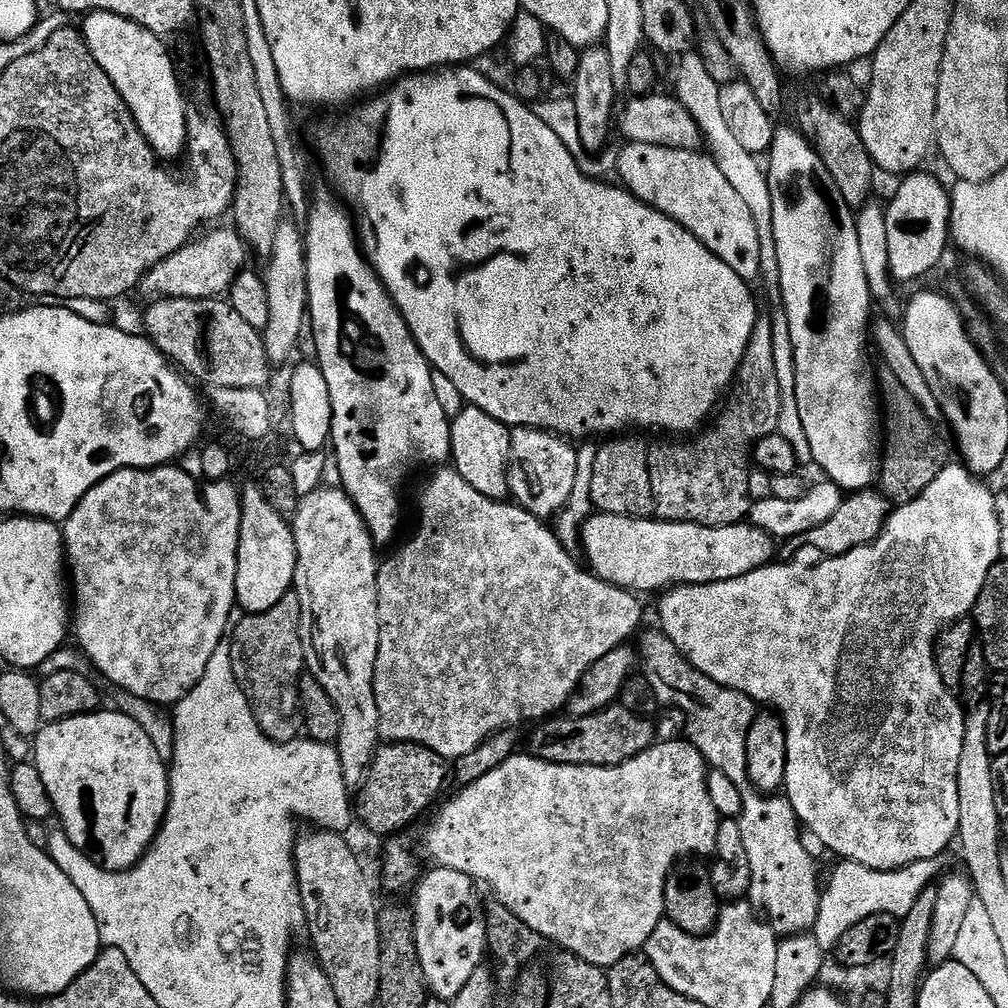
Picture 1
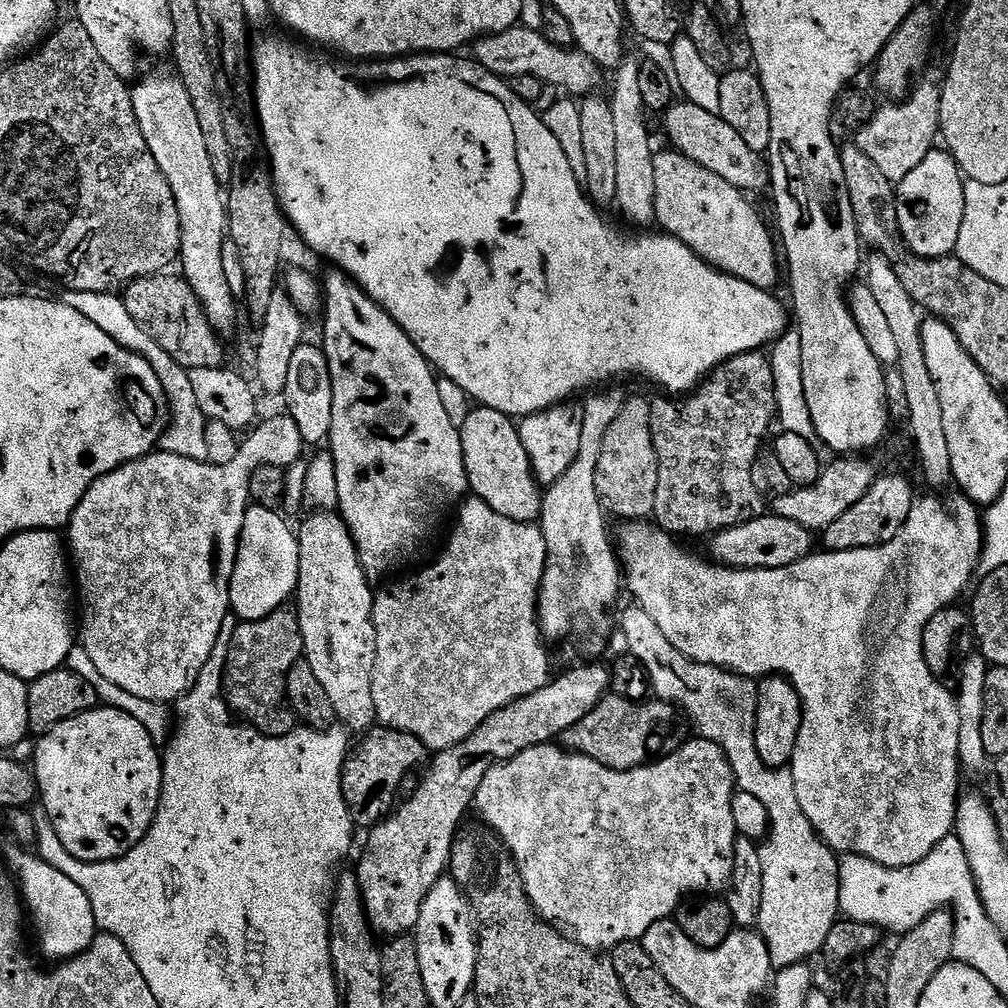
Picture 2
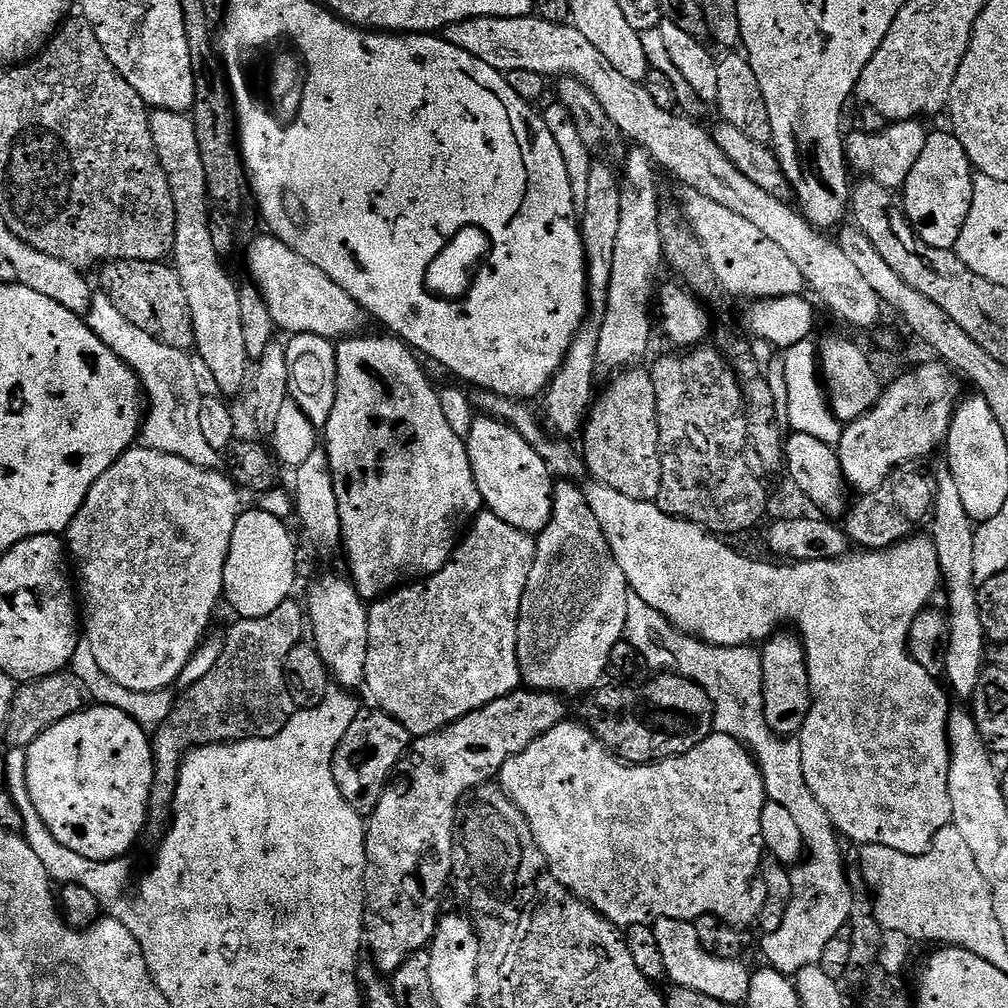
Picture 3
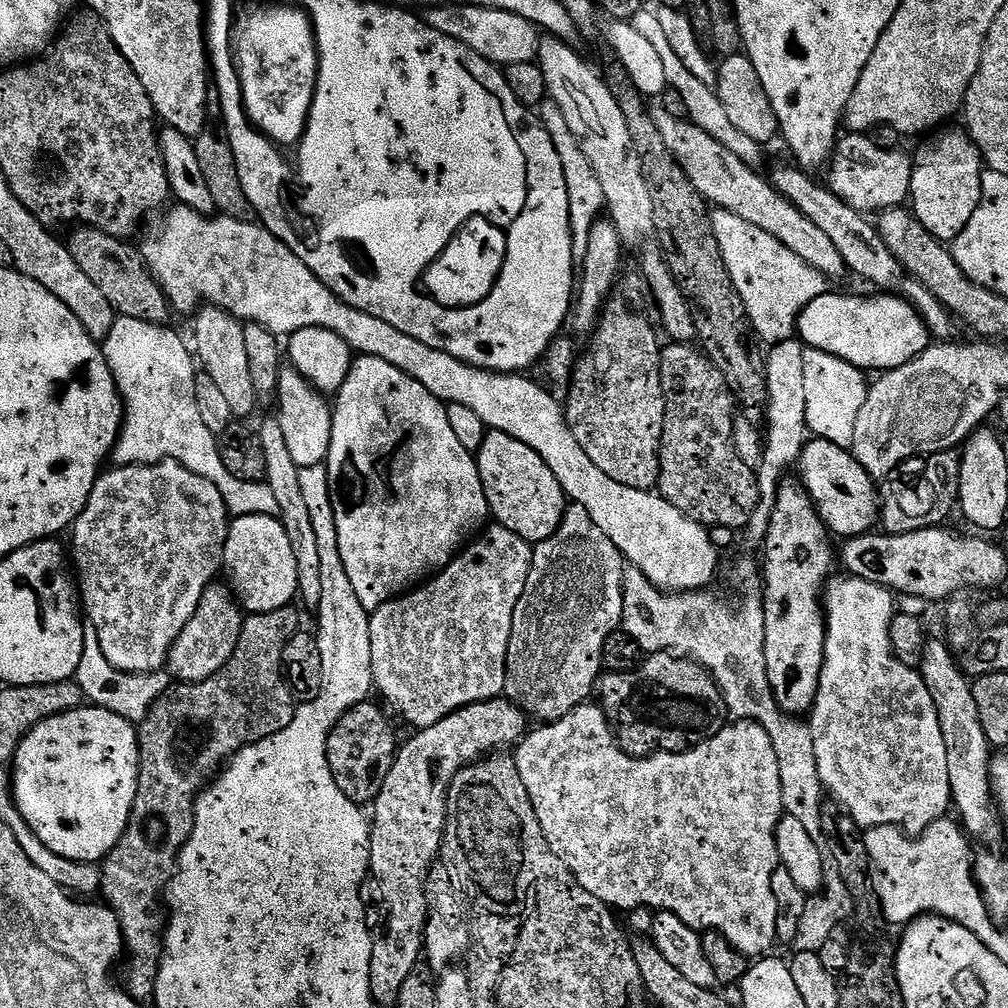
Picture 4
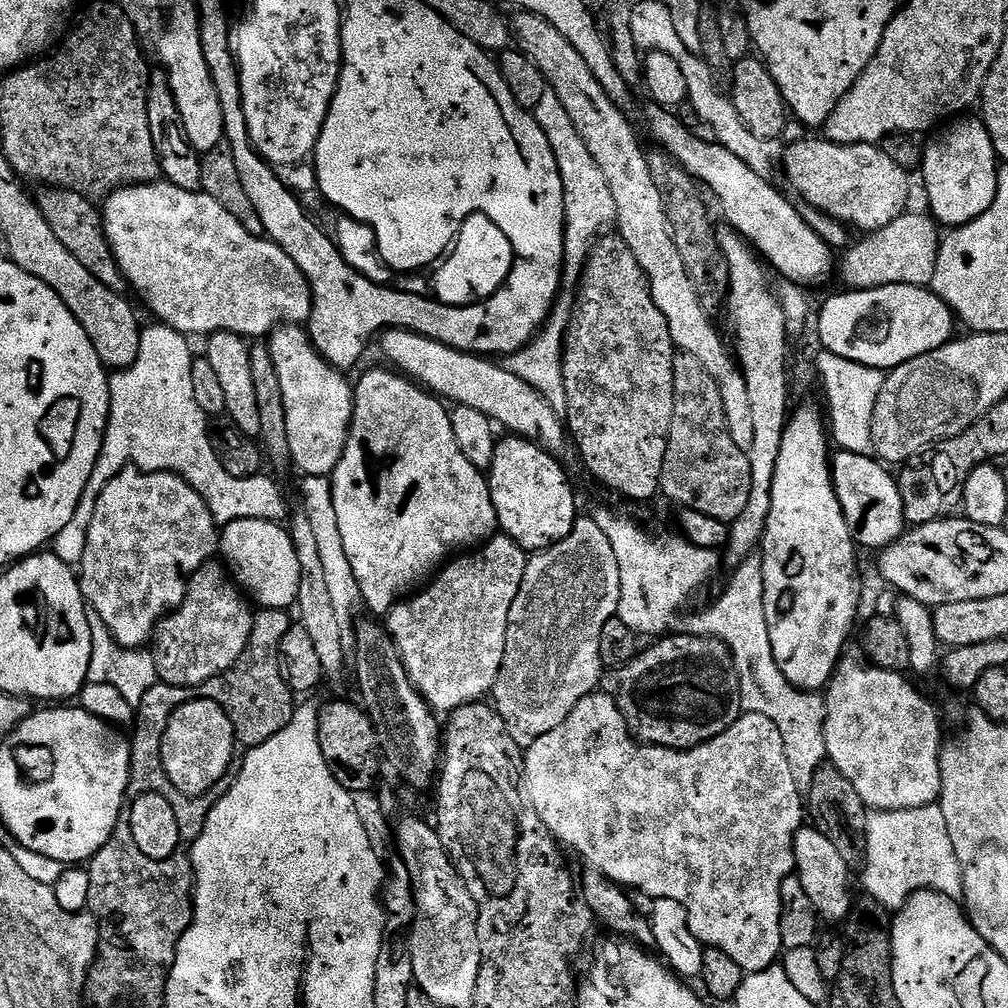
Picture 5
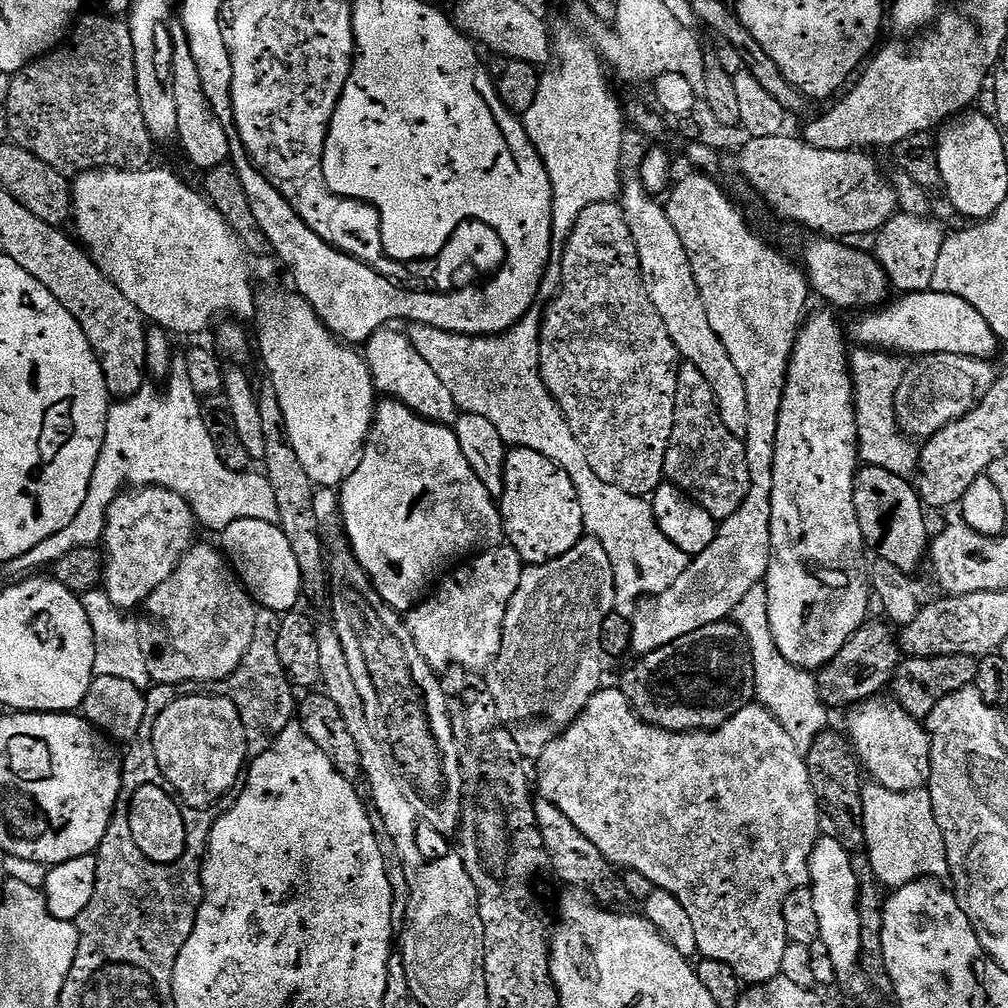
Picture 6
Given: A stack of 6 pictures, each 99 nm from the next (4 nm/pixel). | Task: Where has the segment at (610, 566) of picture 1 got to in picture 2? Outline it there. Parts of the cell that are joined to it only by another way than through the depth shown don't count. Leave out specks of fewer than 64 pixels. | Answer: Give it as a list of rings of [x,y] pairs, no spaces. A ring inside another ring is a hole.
[[[765,514],[750,522],[742,522],[738,526],[715,533],[707,541],[707,555],[725,568],[781,568],[813,555],[812,536],[813,529],[798,522],[790,522],[790,518]]]

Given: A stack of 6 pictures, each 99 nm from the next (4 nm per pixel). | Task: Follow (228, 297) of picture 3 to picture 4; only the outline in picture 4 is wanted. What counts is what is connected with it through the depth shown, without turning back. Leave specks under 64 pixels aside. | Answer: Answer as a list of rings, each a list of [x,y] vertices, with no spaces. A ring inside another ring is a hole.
[[[204,306],[195,313],[192,336],[196,339],[194,356],[199,367],[215,381],[230,405],[233,417],[248,416],[258,407],[254,394],[254,381],[250,379],[246,341],[243,338],[244,324],[220,308]]]

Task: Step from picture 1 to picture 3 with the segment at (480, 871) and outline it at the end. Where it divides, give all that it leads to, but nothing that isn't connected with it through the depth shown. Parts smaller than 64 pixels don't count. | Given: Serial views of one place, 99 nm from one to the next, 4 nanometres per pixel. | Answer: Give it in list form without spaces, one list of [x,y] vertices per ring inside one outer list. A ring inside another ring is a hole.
[[[565,722],[554,726],[554,730],[526,746],[522,754],[511,756],[498,773],[499,787],[503,788],[505,794],[518,806],[518,810],[522,810],[553,878],[621,930],[633,928],[636,924],[651,925],[657,920],[695,922],[703,916],[716,916],[719,920],[737,926],[755,925],[760,919],[760,911],[764,908],[764,896],[758,887],[757,876],[762,868],[760,859],[766,856],[764,839],[760,836],[766,797],[764,779],[751,752],[734,738],[716,732],[684,756],[671,756],[669,760],[658,760],[654,764],[634,764],[613,756],[583,723],[572,723]]]

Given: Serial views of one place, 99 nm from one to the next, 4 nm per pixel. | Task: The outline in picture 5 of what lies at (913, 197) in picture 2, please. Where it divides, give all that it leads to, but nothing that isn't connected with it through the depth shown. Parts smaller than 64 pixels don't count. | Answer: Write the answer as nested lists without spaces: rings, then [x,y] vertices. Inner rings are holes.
[[[960,118],[953,128],[948,128],[937,140],[932,140],[922,152],[919,175],[924,175],[924,192],[928,195],[928,208],[937,225],[951,230],[961,228],[978,219],[996,197],[998,157],[992,139],[984,128],[983,119]]]

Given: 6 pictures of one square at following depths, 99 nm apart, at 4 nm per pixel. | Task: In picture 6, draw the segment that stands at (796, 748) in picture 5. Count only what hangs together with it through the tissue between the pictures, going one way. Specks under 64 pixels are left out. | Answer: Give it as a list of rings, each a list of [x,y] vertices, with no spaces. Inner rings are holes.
[[[763,583],[754,586],[746,594],[746,598],[742,598],[742,602],[736,607],[734,620],[739,624],[744,639],[748,641],[748,648],[752,651],[755,699],[763,704],[770,714],[774,714],[778,722],[782,722],[782,730],[790,734],[790,742],[794,742],[800,752],[808,752],[816,737],[829,727],[830,709],[818,694],[815,675],[811,671],[796,668],[786,662],[786,658],[782,658],[782,650],[778,650],[774,642],[774,634],[770,634],[768,595]]]

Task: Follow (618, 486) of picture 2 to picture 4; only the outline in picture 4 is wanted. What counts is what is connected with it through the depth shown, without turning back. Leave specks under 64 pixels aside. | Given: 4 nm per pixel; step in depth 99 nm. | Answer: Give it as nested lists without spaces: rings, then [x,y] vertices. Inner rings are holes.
[[[613,299],[611,303],[605,307],[600,313],[600,321],[596,324],[596,329],[592,332],[590,339],[587,341],[588,349],[579,356],[575,361],[572,372],[572,385],[568,388],[568,404],[566,400],[566,415],[568,417],[568,425],[574,434],[574,438],[578,438],[578,446],[582,446],[582,450],[586,450],[586,454],[590,457],[590,462],[594,462],[594,466],[598,466],[598,470],[602,470],[602,474],[606,474],[609,478],[614,478],[614,482],[622,482],[622,486],[630,486],[631,488],[642,488],[652,490],[657,487],[660,478],[660,439],[662,438],[662,430],[664,429],[664,411],[666,410],[666,402],[662,394],[662,378],[660,377],[660,350],[661,341],[656,341],[656,332],[652,329],[652,324],[644,316],[639,316],[636,312],[628,312],[629,305],[623,299]]]

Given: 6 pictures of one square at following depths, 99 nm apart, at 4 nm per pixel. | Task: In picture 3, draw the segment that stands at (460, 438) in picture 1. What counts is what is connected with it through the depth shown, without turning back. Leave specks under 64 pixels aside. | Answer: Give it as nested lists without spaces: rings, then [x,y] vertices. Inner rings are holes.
[[[483,414],[477,415],[473,419],[470,426],[470,434],[466,438],[468,446],[468,457],[470,458],[470,466],[474,470],[474,482],[478,486],[478,494],[482,494],[484,499],[484,508],[487,511],[494,513],[496,517],[502,522],[506,522],[510,526],[514,526],[518,530],[527,532],[529,534],[539,534],[543,532],[544,527],[550,522],[552,517],[552,493],[554,491],[554,473],[548,468],[548,464],[536,453],[536,448],[530,442],[526,442],[526,438],[522,438],[522,434],[518,434],[518,430],[514,430],[509,424],[502,420],[495,420],[493,416],[485,416]]]

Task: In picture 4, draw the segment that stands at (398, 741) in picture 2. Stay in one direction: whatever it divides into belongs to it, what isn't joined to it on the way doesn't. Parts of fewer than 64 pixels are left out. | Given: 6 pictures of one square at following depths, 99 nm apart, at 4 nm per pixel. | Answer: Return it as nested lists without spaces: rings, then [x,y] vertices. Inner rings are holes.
[[[372,703],[359,704],[342,714],[328,736],[328,761],[334,782],[338,782],[338,790],[342,790],[346,798],[361,806],[375,801],[392,765],[392,757],[398,751],[398,739],[392,733],[391,722],[384,717],[385,709],[379,703]]]

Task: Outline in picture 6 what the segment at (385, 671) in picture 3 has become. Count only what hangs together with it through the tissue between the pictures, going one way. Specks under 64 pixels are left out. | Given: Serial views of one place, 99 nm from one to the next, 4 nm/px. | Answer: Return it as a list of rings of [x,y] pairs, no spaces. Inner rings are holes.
[[[510,546],[489,548],[473,555],[467,562],[461,563],[451,574],[445,575],[439,587],[407,613],[408,629],[414,638],[414,644],[418,646],[418,650],[422,650],[422,658],[426,658],[426,662],[432,669],[448,670],[455,666],[484,670],[491,665],[502,646],[508,603],[510,598],[514,598],[514,594],[522,582],[525,567],[523,558]]]

